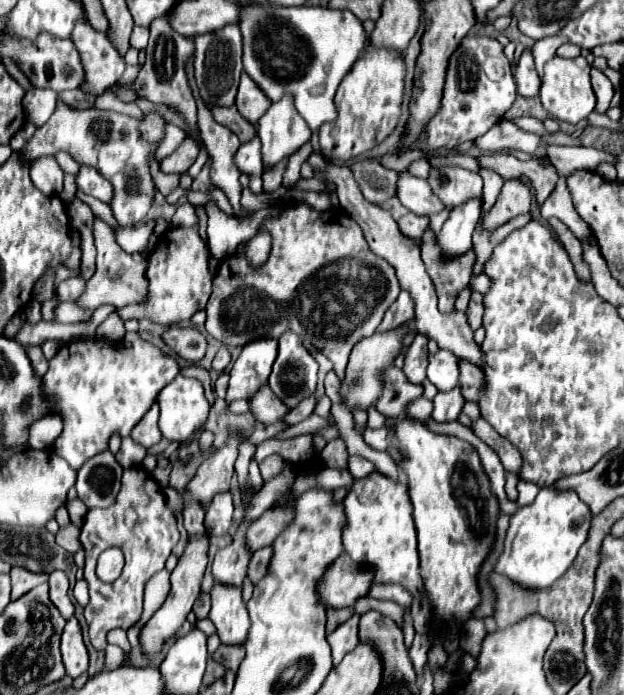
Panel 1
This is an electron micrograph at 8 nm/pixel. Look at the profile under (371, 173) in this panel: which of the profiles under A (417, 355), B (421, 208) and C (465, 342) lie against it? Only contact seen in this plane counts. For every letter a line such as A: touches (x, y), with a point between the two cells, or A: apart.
A: apart
B: touches (397, 184)
C: touches (359, 188)

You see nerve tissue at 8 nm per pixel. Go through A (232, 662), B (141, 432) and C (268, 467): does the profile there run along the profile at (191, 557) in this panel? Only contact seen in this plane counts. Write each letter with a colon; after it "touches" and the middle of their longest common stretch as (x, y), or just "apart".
A: apart
B: apart
C: apart

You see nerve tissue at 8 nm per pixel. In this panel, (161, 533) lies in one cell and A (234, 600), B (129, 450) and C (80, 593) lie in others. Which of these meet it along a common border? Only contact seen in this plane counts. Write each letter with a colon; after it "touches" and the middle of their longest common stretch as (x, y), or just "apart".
A: apart
B: touches (132, 465)
C: touches (88, 591)

